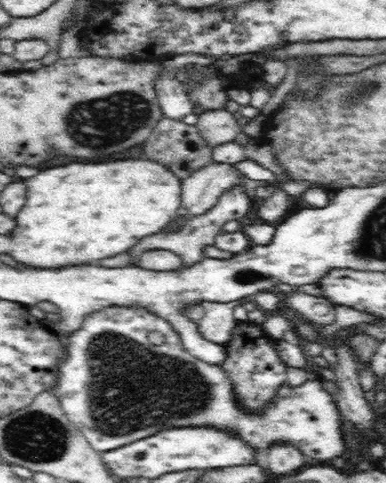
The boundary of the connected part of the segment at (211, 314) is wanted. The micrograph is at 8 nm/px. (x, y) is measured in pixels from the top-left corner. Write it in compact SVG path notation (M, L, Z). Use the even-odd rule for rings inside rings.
M204 302L205 315L198 321L199 331L205 339L219 344L227 344L235 335L235 327L239 322L233 313L235 307L244 303L214 303Z

